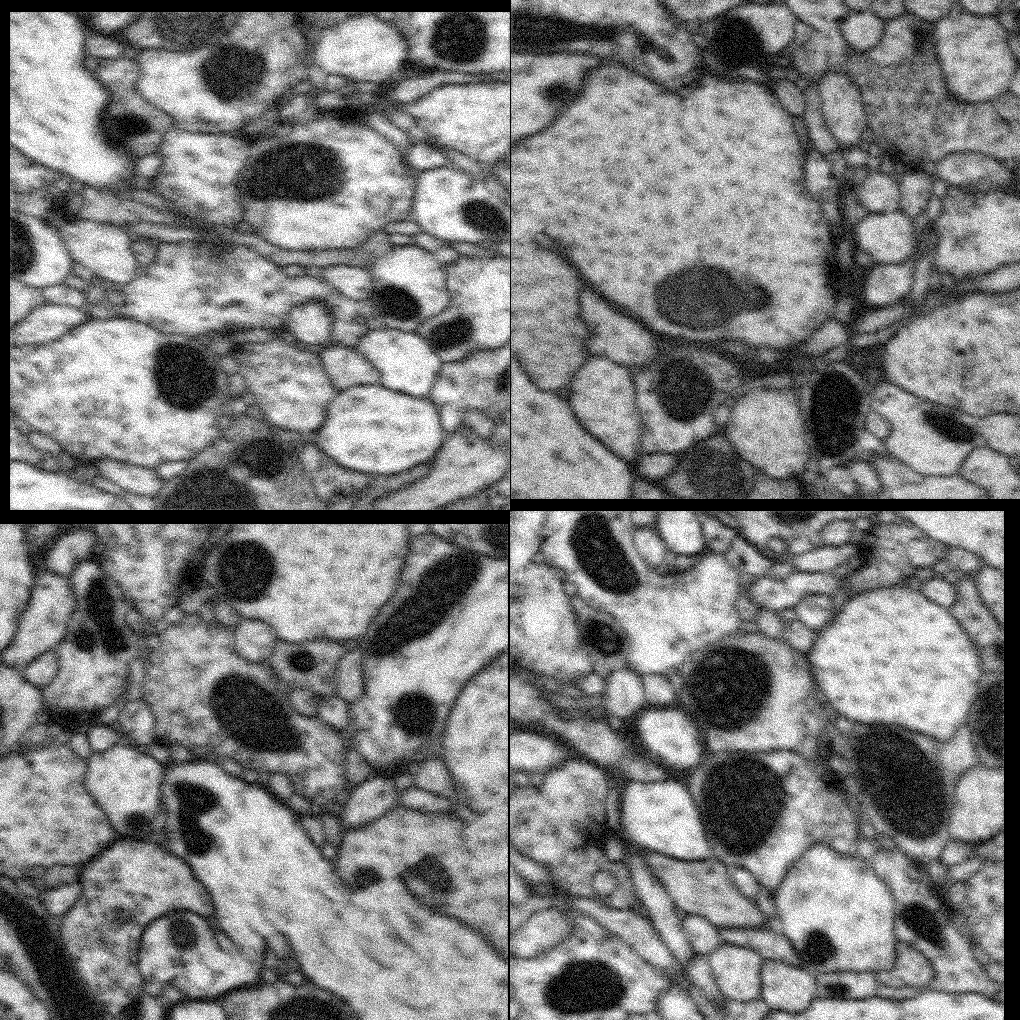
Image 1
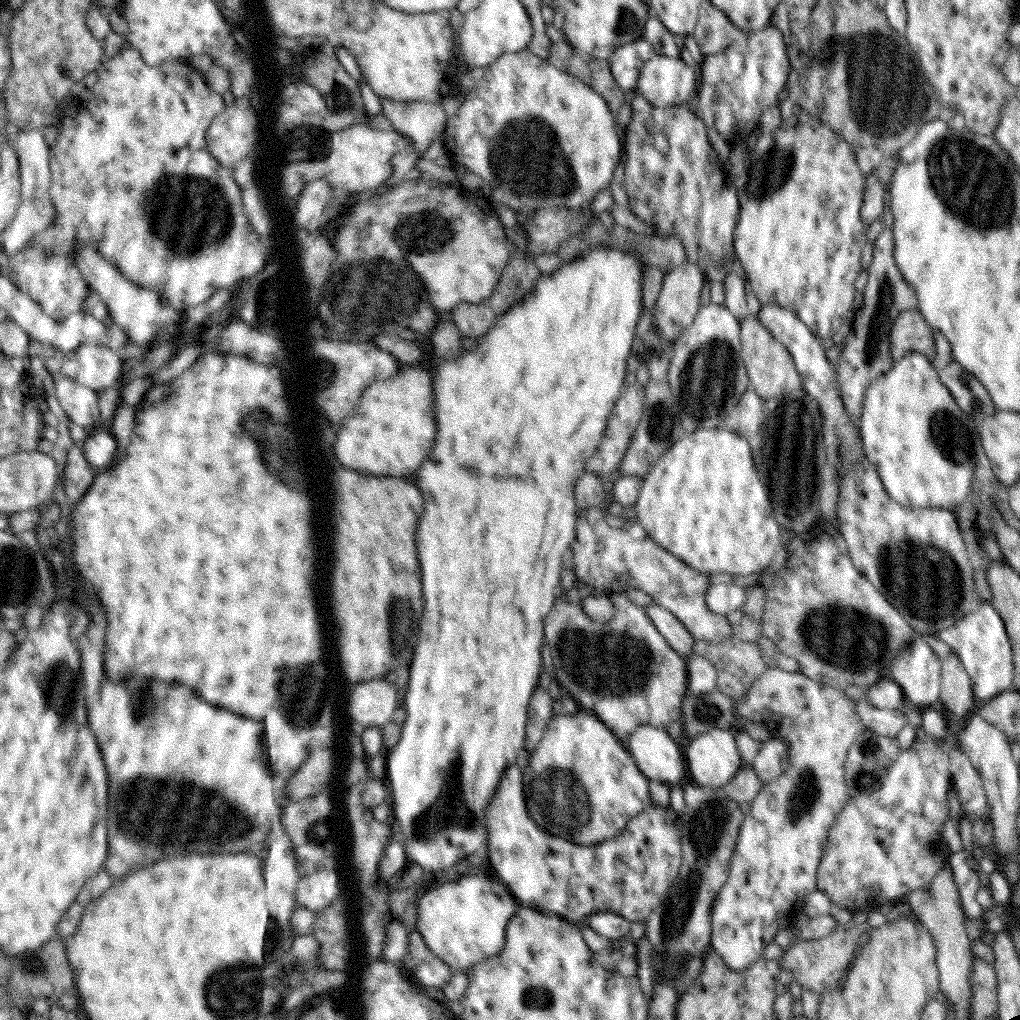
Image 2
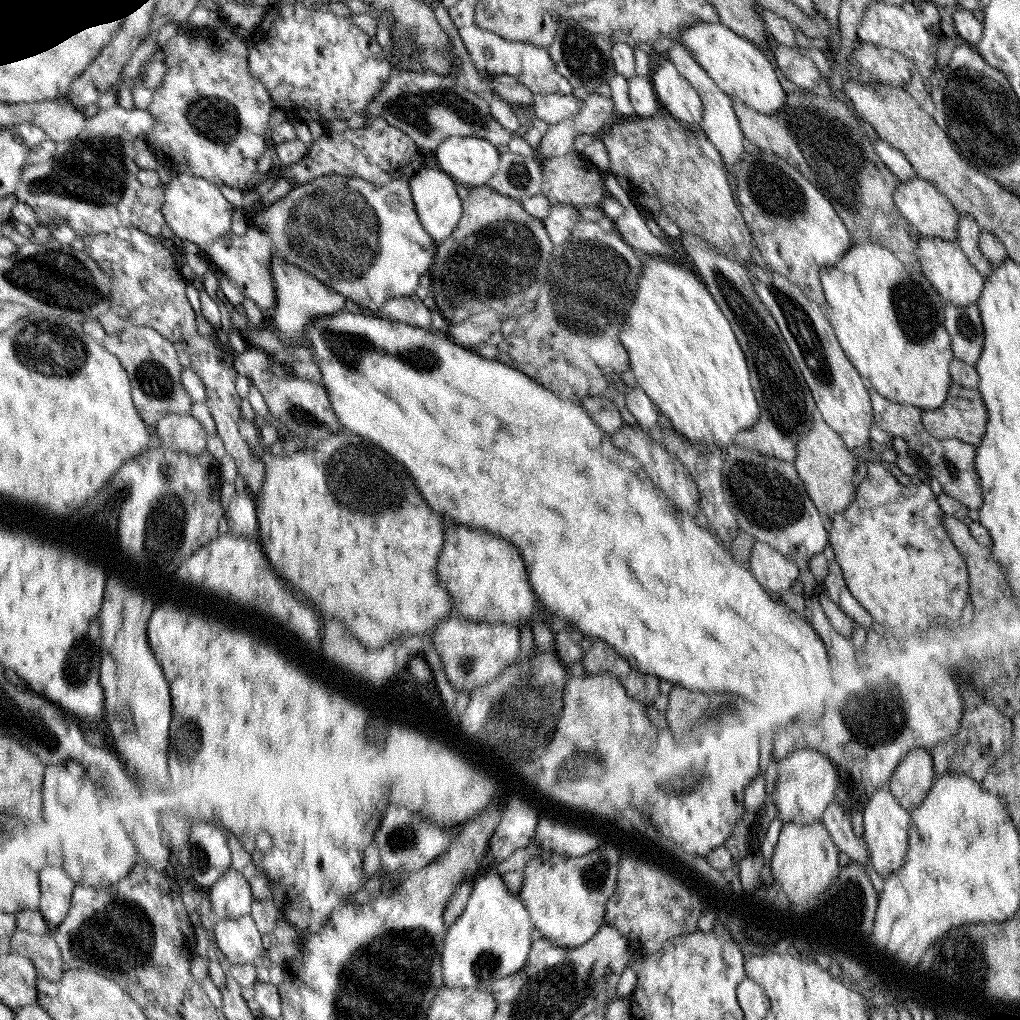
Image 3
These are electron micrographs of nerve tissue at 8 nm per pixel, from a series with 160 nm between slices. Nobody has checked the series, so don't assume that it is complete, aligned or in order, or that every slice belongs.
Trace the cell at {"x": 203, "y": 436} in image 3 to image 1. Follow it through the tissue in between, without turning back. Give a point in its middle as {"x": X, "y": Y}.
{"x": 350, "y": 671}

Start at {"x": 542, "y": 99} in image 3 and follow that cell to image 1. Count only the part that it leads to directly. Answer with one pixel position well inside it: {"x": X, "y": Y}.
{"x": 648, "y": 544}

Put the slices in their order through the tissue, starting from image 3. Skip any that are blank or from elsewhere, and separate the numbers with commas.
3, 2, 1

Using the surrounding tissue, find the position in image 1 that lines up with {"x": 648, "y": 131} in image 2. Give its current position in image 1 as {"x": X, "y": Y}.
{"x": 276, "y": 275}

